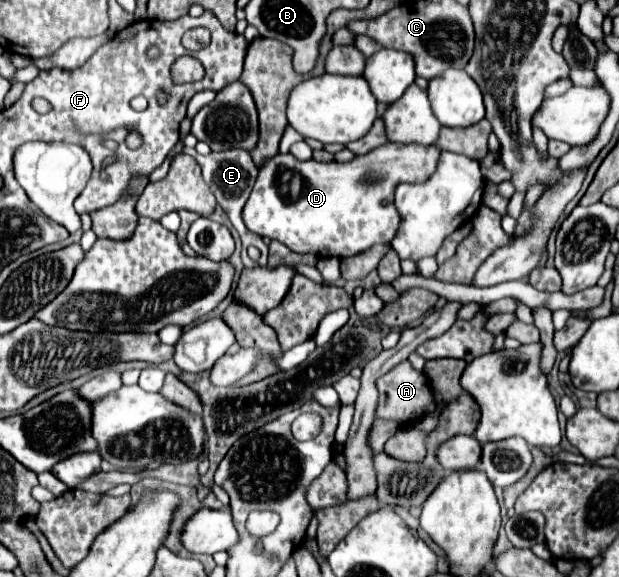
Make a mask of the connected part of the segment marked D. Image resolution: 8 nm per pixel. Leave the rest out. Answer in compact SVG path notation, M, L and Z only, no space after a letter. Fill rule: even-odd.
M388 143L372 153L358 155L348 163L318 163L314 159L310 161L298 161L290 153L276 155L264 161L260 167L256 185L252 189L252 195L244 207L244 225L260 235L270 237L280 243L284 243L288 249L296 253L312 253L316 257L352 257L366 249L370 249L376 243L390 243L396 235L396 229L400 225L400 213L394 207L394 189L398 183L422 183L426 181L438 163L440 147L436 145L418 145L418 143Z

